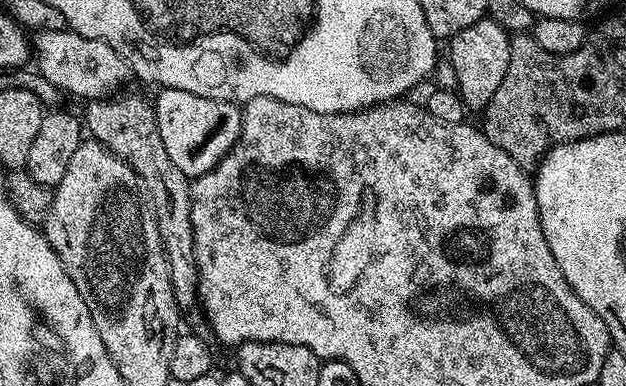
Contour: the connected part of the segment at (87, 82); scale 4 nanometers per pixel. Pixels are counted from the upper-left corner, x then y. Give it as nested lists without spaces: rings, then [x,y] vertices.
[[[46,27],[35,32],[32,37],[32,57],[36,62],[36,72],[48,79],[48,83],[52,83],[59,94],[70,92],[74,97],[86,97],[87,102],[99,101],[101,97],[119,92],[128,78],[126,60],[108,47],[108,43],[100,39],[84,39],[84,35],[75,33],[69,27]]]

